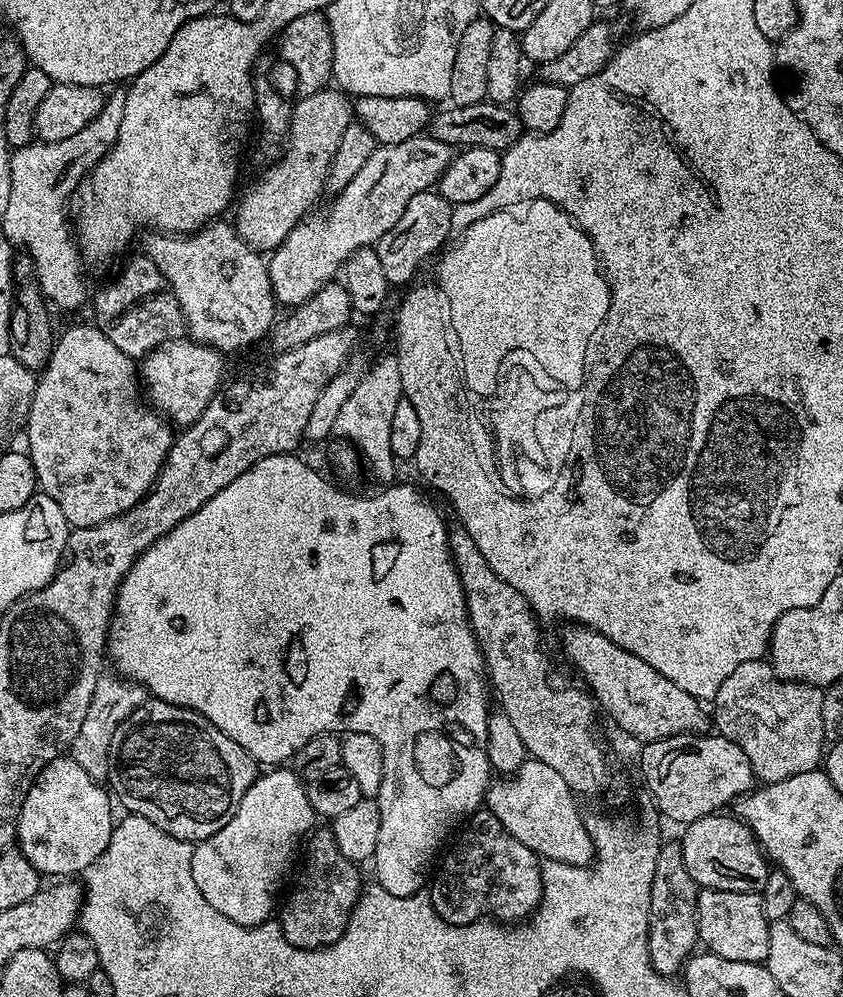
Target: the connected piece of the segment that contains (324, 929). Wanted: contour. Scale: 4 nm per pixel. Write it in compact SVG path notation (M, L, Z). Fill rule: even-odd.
M331 827L318 828L307 837L308 853L304 856L300 881L293 886L284 909L283 904L279 909L280 916L278 912L278 923L285 938L299 948L326 948L333 944L348 925L362 891L360 872L356 869L359 867L340 853Z

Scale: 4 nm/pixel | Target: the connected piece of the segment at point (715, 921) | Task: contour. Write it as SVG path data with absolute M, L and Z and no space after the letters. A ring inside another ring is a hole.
M700 888L696 907L699 943L707 951L718 954L730 962L767 961L768 926L770 921L763 914L763 902L759 892L735 892Z

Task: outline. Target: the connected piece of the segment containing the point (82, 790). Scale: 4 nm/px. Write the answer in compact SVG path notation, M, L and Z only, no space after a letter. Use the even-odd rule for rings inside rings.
M65 754L54 758L36 775L36 781L32 783L22 802L15 839L19 852L45 877L72 878L75 877L72 876L75 872L76 875L82 874L91 864L96 863L110 842L114 827L111 803L113 804L113 801L105 785L90 778L90 774L86 774L86 770L82 770L82 766L78 766L78 762L72 759L71 755Z

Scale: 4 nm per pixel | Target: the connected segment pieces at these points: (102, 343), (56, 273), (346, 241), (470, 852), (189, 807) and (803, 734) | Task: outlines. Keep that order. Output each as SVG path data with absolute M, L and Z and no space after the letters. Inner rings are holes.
M90 322L89 324L78 324L66 329L61 337L60 335L57 337L53 345L51 358L48 359L47 367L41 371L37 379L32 402L29 406L26 421L26 429L28 428L26 451L29 458L34 462L39 491L43 495L54 498L54 502L58 502L58 510L62 510L66 522L72 528L98 526L98 522L106 522L118 514L130 511L156 485L156 481L160 479L160 471L166 462L168 452L172 448L173 425L161 413L149 407L147 403L144 403L145 405L139 404L140 372L137 363L135 366L133 360L118 345L119 343L116 340L106 337L104 331Z
M116 90L104 101L104 109L78 134L62 138L62 142L33 142L12 149L10 158L10 203L6 206L6 218L2 222L2 236L19 246L32 259L34 279L40 285L40 293L53 309L72 312L84 304L84 276L80 273L82 257L70 227L69 207L81 180L91 172L114 146L118 138L118 126L122 126L124 92Z
M430 134L406 138L406 142L378 146L362 170L354 174L346 190L335 193L332 205L321 216L309 214L300 221L287 238L277 246L268 260L268 273L272 295L277 305L299 306L322 286L337 279L342 266L356 250L373 247L382 234L402 218L406 202L414 194L429 191L439 185L440 175L450 166L454 155L453 145L438 142Z
M473 812L451 844L439 857L430 876L432 905L447 924L472 924L485 918L524 922L531 917L542 894L541 857L522 846L493 812Z
M148 698L116 727L108 751L106 784L118 804L120 799L125 813L146 818L179 840L199 842L218 834L218 830L230 822L257 775L258 765L252 756L246 754L246 750L242 750L234 738L226 738L226 734L222 734L214 722L189 708Z
M767 659L744 660L718 686L712 708L710 704L710 716L719 735L742 746L742 754L750 758L753 777L764 784L773 784L821 767L826 752L822 726L824 693L825 689L815 684L782 679L774 674Z

